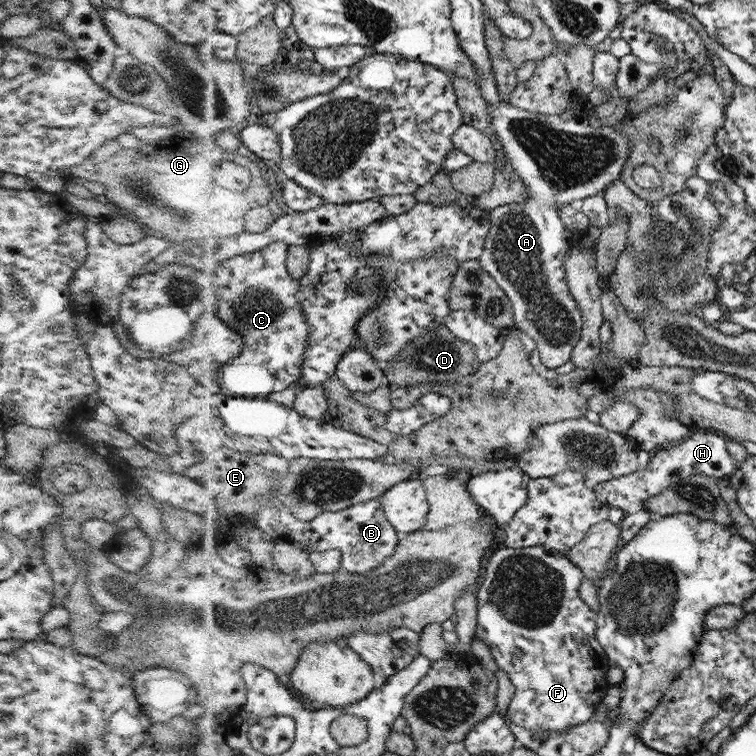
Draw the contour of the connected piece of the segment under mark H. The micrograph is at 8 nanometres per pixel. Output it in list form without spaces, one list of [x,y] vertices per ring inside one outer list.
[[[691,429],[686,432],[686,439],[678,446],[656,450],[652,453],[645,468],[635,473],[613,478],[611,481],[601,482],[593,488],[596,498],[610,507],[621,508],[627,516],[633,510],[644,506],[645,502],[666,490],[677,480],[692,475],[708,475],[711,477],[726,478],[732,475],[737,467],[735,460],[724,449],[725,438],[712,430]]]

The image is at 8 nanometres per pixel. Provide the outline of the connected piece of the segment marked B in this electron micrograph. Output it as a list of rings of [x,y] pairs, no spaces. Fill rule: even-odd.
[[[382,498],[356,504],[340,512],[324,512],[310,522],[298,518],[290,509],[282,507],[265,508],[258,511],[257,517],[259,528],[272,532],[276,540],[288,540],[310,553],[342,550],[343,569],[350,573],[371,573],[384,562],[389,562],[396,555],[402,539],[398,529],[387,518]]]

